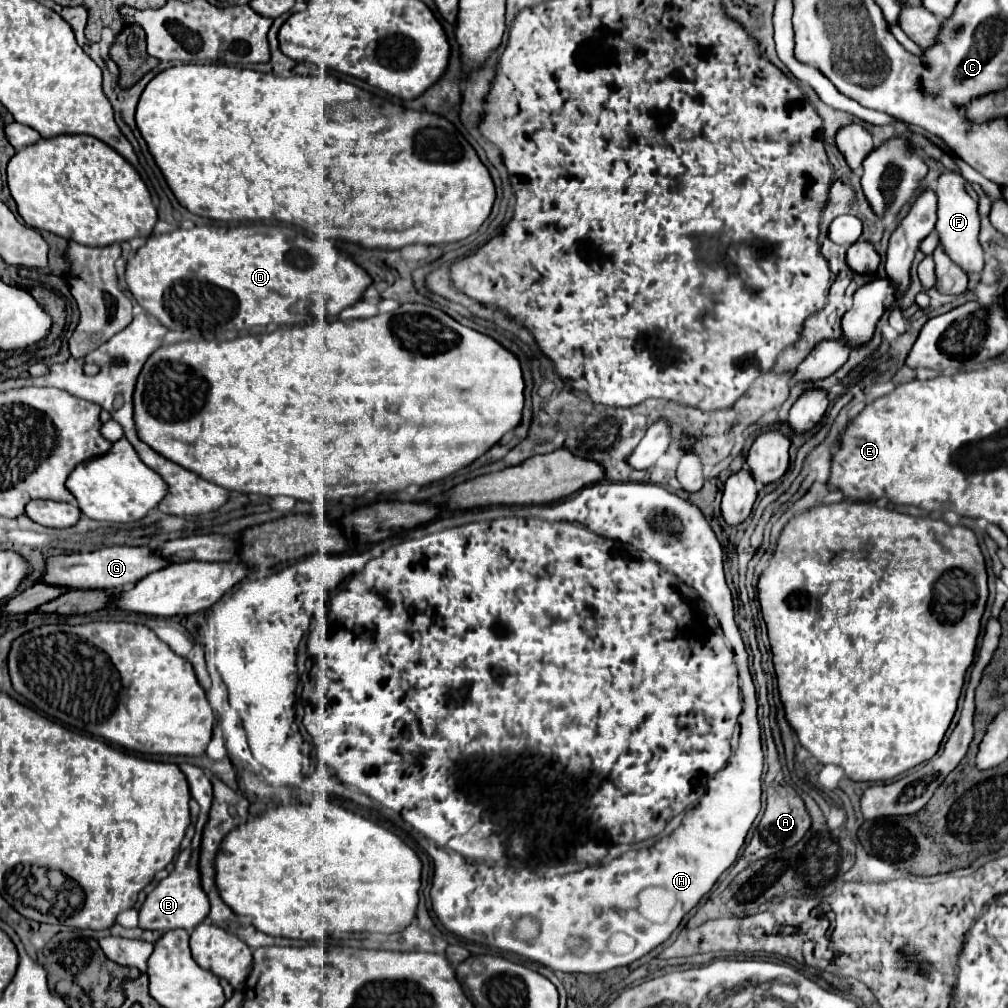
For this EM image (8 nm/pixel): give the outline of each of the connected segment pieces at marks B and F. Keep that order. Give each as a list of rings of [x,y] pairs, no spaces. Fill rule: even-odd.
[[[191,849],[179,853],[175,861],[173,873],[157,883],[157,887],[147,895],[145,903],[139,909],[139,927],[151,931],[169,931],[169,929],[187,929],[193,931],[199,923],[205,921],[209,915],[209,897],[201,887],[201,871],[197,859],[193,857]]]
[[[947,171],[943,175],[939,175],[937,179],[937,233],[939,233],[939,243],[945,251],[945,255],[959,265],[967,275],[971,273],[981,273],[985,267],[985,255],[983,249],[979,247],[979,209],[977,209],[977,201],[969,197],[967,193],[967,181],[963,179],[961,173],[955,171]]]

